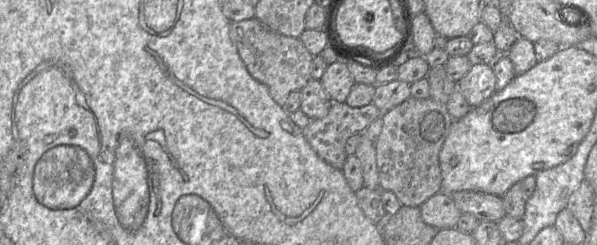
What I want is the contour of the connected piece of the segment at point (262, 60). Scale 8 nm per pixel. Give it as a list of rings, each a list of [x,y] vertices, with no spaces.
[[[256,18],[231,22],[230,38],[250,75],[265,84],[281,107],[292,91],[300,91],[311,78],[313,55],[299,38],[287,37],[265,27]]]

